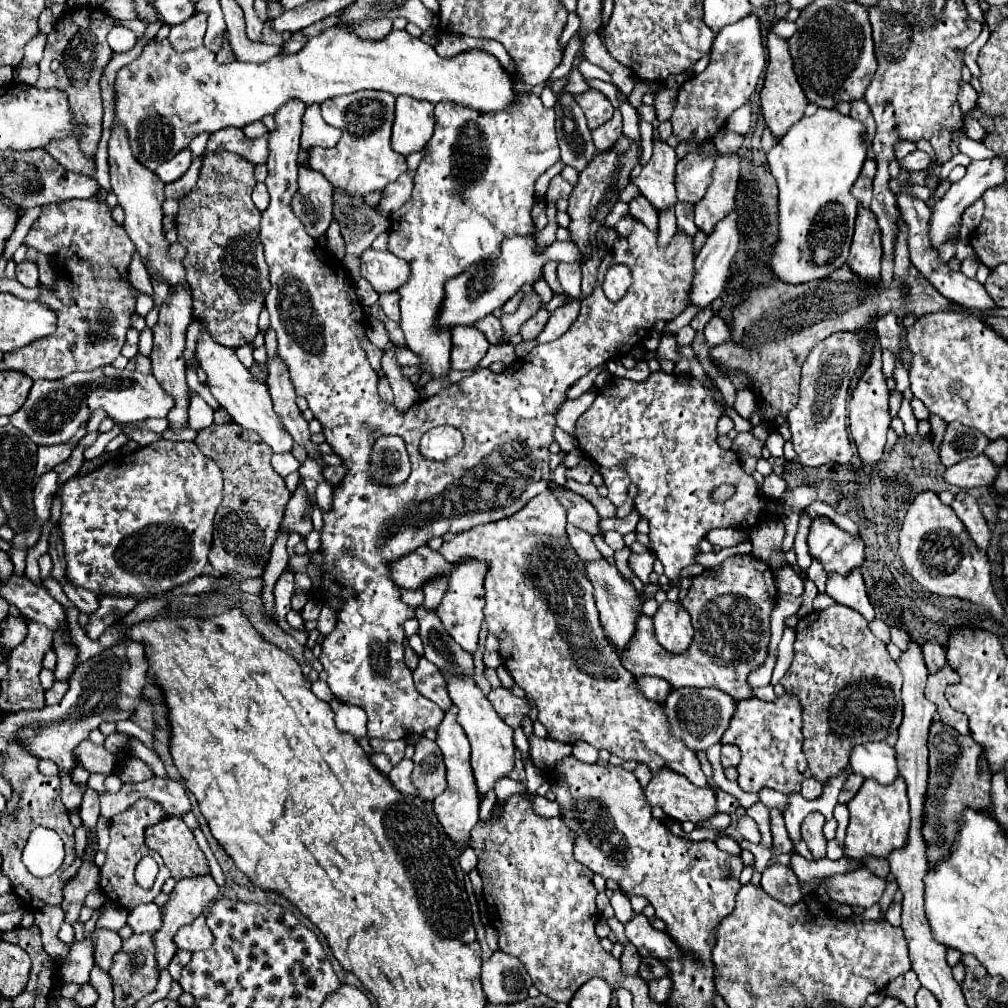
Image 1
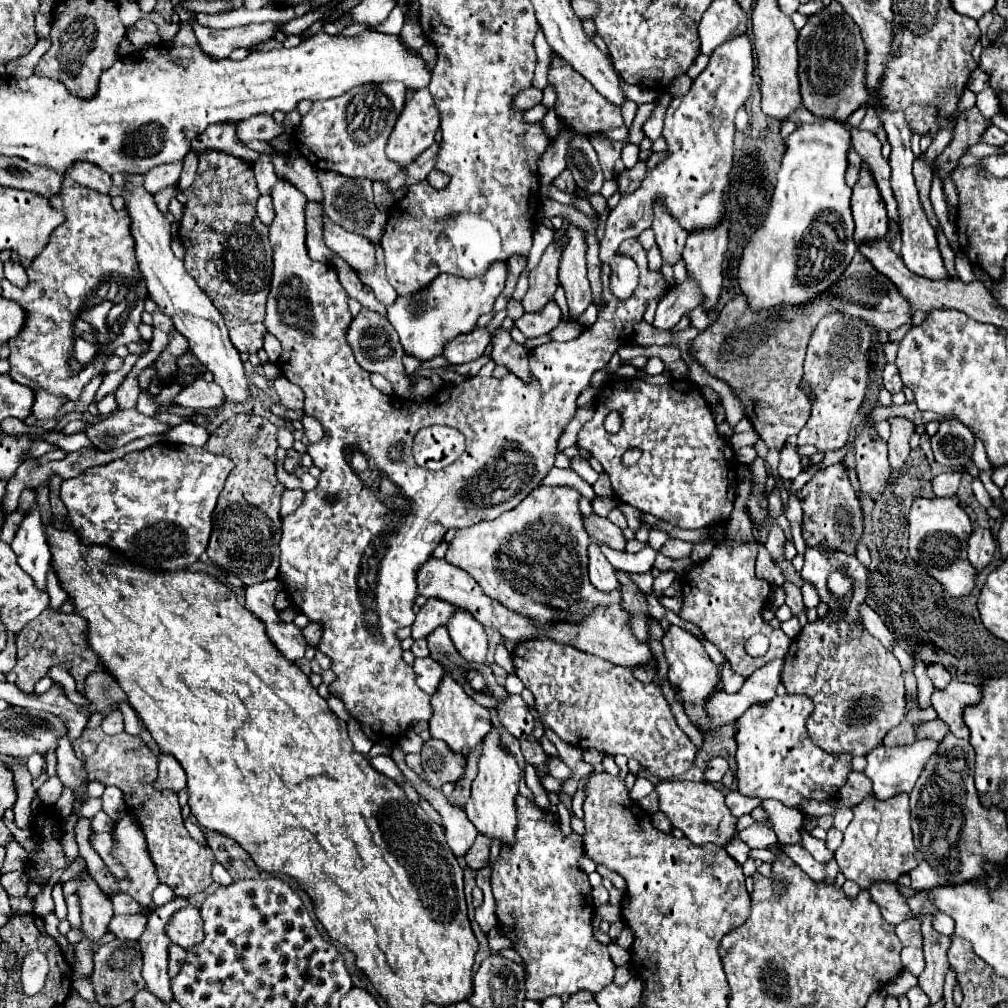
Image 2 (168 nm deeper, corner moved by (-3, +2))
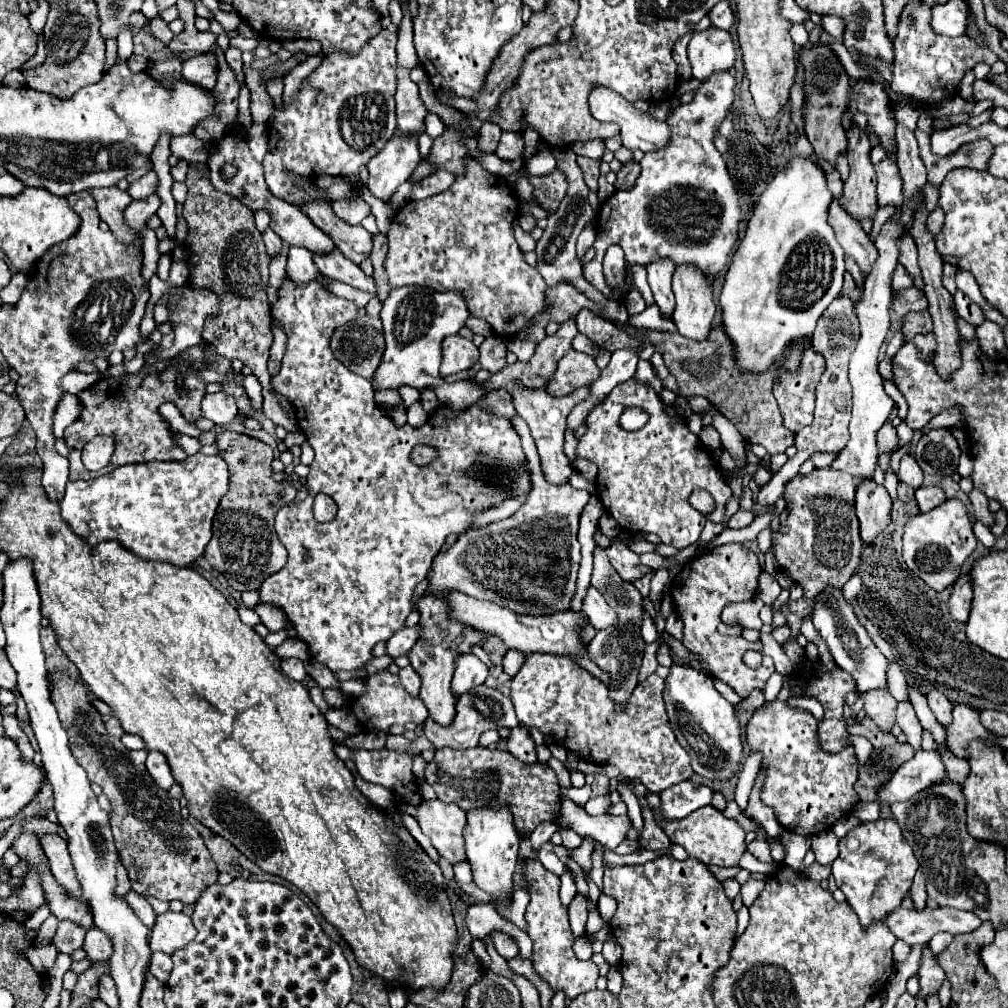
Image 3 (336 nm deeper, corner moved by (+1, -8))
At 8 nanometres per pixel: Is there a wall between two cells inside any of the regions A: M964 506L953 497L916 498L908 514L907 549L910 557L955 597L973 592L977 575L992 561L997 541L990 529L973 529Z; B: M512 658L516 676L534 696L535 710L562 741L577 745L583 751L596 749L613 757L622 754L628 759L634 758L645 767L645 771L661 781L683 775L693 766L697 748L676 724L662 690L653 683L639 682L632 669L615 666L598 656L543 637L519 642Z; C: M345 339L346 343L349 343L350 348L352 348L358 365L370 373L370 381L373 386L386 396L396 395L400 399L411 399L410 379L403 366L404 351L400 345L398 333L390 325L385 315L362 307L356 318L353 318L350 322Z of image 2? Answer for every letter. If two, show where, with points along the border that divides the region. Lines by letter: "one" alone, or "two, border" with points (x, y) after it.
A: two, border (973, 529), (967, 540), (966, 557), (976, 575)
B: one
C: two, border (370, 373), (380, 373), (390, 383), (394, 394)

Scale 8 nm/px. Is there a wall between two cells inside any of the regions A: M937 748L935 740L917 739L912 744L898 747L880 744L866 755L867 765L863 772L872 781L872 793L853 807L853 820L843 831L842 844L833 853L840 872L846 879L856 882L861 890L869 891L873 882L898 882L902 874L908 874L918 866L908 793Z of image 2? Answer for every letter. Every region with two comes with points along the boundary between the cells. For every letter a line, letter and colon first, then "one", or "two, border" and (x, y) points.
A: two, border (907, 793), (898, 793), (882, 800), (871, 795)

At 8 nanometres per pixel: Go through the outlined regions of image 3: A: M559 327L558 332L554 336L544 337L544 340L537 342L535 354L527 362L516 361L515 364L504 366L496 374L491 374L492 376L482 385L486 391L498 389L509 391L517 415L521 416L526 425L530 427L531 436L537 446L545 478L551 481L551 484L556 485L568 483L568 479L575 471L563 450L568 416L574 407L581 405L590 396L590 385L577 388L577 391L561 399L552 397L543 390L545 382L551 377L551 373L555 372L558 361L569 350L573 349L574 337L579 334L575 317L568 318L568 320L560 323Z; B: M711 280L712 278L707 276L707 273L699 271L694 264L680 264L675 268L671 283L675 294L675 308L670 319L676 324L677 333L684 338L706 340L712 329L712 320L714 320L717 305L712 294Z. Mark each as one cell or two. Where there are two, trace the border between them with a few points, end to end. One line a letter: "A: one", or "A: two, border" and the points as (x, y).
A: two, border (506, 389), (507, 383), (512, 378), (521, 380), (529, 387), (542, 389)
B: one

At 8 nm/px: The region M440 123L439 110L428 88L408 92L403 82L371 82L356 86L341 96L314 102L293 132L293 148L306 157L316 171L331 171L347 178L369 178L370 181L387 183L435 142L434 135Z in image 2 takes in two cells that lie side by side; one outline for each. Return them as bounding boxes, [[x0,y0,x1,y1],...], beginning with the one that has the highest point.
[[293,82,408,183],[385,88,440,169]]

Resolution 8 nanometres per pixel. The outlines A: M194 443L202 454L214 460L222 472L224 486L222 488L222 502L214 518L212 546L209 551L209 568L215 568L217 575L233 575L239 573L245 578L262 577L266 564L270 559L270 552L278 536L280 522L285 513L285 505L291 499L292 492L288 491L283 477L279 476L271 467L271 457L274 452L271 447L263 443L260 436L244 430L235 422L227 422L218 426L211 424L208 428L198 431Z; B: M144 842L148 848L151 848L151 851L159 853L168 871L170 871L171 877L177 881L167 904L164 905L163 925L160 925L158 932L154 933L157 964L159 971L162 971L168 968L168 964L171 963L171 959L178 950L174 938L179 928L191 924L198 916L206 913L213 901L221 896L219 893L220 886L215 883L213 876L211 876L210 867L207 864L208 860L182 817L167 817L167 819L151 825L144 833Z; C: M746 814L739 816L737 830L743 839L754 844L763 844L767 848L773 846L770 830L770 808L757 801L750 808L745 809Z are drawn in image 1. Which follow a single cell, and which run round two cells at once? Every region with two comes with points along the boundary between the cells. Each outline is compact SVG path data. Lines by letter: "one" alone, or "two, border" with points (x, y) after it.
A: one
B: two, border (209, 874), (190, 875), (182, 877), (177, 881)
C: two, border (746, 812), (758, 827), (760, 842)

